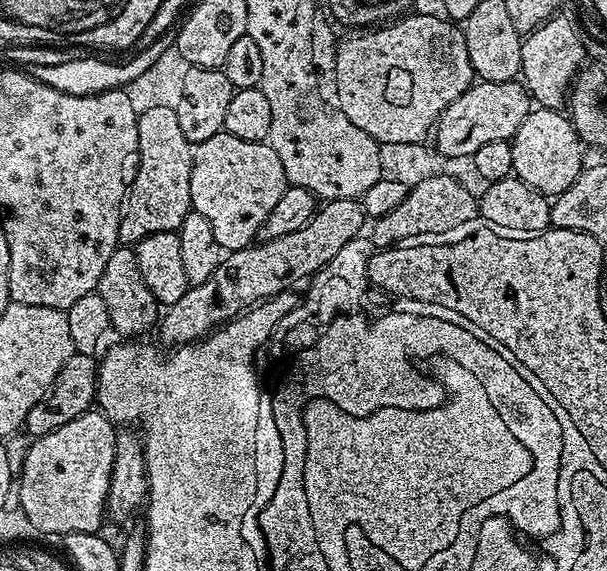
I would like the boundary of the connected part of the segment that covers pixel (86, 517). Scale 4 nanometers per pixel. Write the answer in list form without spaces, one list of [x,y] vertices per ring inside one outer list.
[[[92,409],[85,412],[81,417],[73,417],[73,421],[65,421],[65,425],[61,425],[61,429],[53,429],[53,433],[38,436],[30,444],[28,453],[25,456],[24,467],[17,476],[20,489],[20,510],[28,518],[29,525],[33,525],[40,536],[56,535],[56,537],[62,537],[69,533],[89,533],[90,531],[98,532],[100,530],[99,526],[102,525],[103,519],[105,520],[107,490],[111,484],[111,466],[113,465],[113,445],[115,444],[116,430],[116,424],[112,423],[102,411]]]

